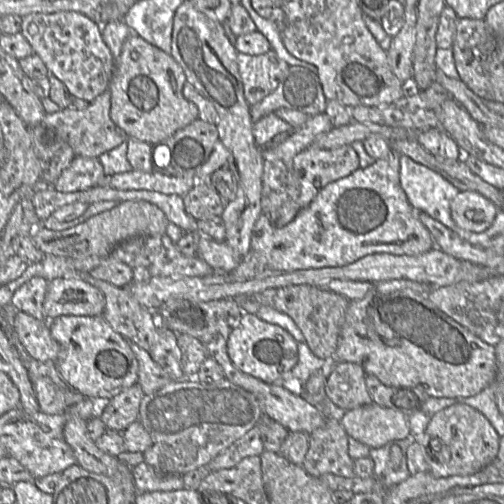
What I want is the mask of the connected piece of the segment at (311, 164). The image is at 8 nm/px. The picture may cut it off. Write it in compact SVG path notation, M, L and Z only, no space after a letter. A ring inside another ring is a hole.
M351 145L333 149L307 147L297 153L290 163L280 159L264 161L261 192L263 214L285 203L295 203L299 209L306 208L327 184L344 178L359 169L359 157Z

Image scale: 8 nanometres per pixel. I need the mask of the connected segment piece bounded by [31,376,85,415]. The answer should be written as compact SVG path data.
M47 376L31 380L41 412L53 415L63 414L69 407L85 399L72 388L59 389Z

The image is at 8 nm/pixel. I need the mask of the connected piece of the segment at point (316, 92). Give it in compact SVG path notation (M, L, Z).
M290 66L276 90L260 102L250 106L250 115L253 123L270 113L275 113L280 108L295 109L313 116L324 113L327 102L328 100L323 93L322 85L316 73L301 66Z

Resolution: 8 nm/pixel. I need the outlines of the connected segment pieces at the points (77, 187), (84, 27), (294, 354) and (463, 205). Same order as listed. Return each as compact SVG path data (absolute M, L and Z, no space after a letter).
M75 157L53 184L59 192L86 191L99 186L106 177L98 158Z
M74 11L31 13L23 17L20 33L72 97L91 103L108 90L116 63L102 38L101 26L89 17Z
M244 313L229 334L227 354L236 368L248 375L269 384L288 384L287 377L298 361L298 343L281 327Z
M460 191L450 202L450 214L455 225L469 232L487 230L498 212L493 202L474 191Z

